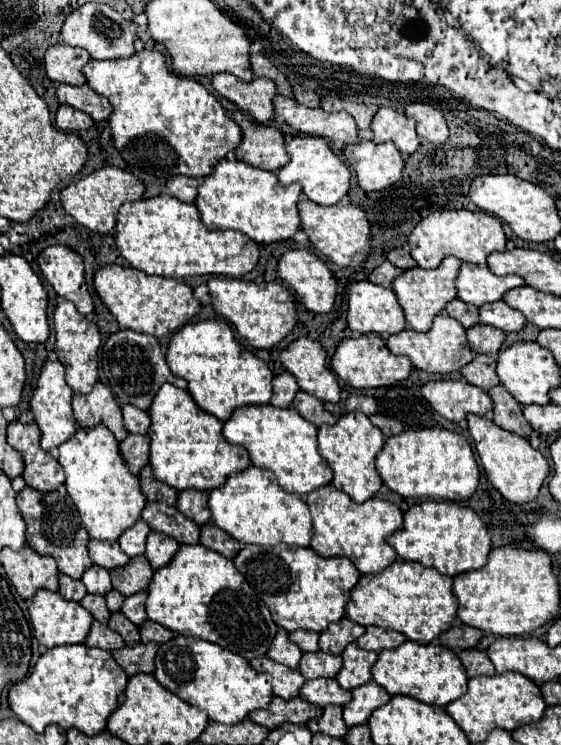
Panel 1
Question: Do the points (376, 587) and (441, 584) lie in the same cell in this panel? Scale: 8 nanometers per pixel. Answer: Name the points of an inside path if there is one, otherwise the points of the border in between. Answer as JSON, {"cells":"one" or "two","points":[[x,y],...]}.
{"cells":"one","points":[[376,581],[412,590],[430,578]]}

